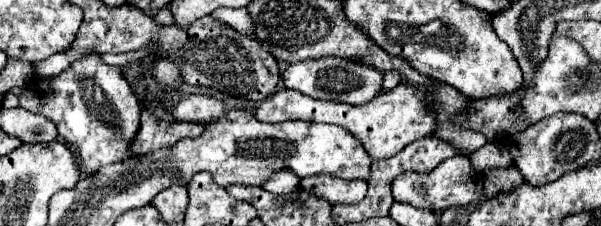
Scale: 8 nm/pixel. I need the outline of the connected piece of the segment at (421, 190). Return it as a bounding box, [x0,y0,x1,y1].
[392,158,484,210]

